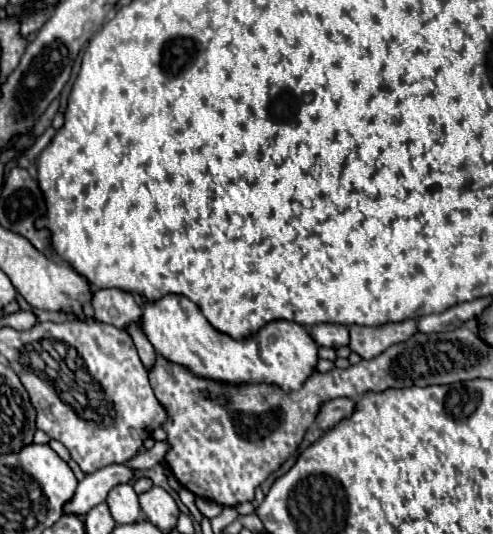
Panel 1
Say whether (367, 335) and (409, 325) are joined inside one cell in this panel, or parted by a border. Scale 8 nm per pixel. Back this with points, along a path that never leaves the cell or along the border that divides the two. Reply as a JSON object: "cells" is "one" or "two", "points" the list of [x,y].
{"cells":"one","points":[[388,330]]}

